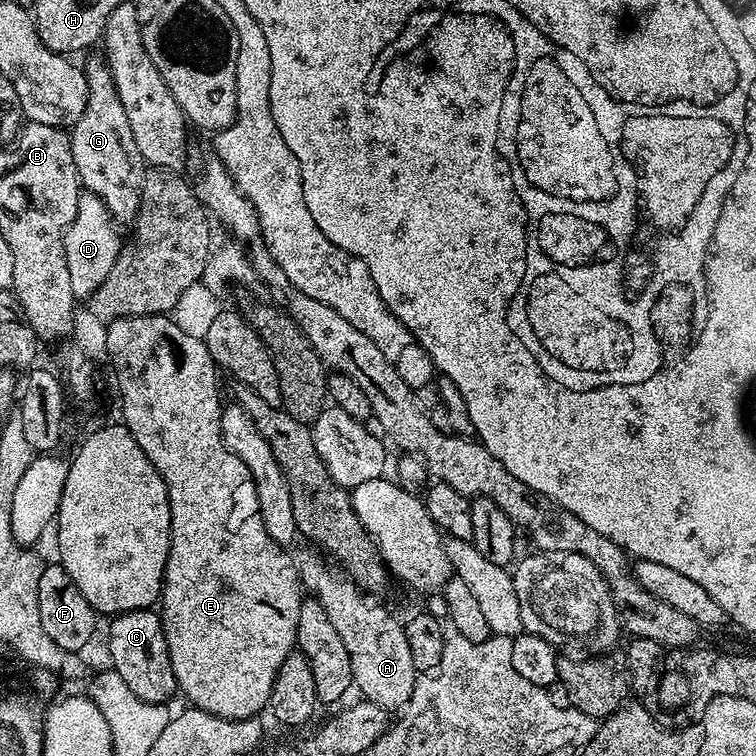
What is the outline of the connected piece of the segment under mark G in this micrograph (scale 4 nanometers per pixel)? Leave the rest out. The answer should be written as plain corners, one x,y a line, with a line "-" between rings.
97,54
88,61
83,61
82,67
88,87
86,110
82,110
82,118
78,118
78,122
70,128
76,175
80,177
81,185
106,206
113,221
132,222
140,208
142,178
146,165
138,150
138,142
134,142
134,130
130,130
126,106
122,106
122,98
118,98
118,90
114,86
107,59

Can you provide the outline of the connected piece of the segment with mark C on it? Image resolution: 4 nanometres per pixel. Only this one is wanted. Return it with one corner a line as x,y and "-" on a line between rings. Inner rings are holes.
139,608
133,612
121,612
111,617
108,628
108,656
112,659
111,667
142,698
142,702
168,704
178,689
172,663
168,657
168,647
164,641
164,627
159,611
152,608

